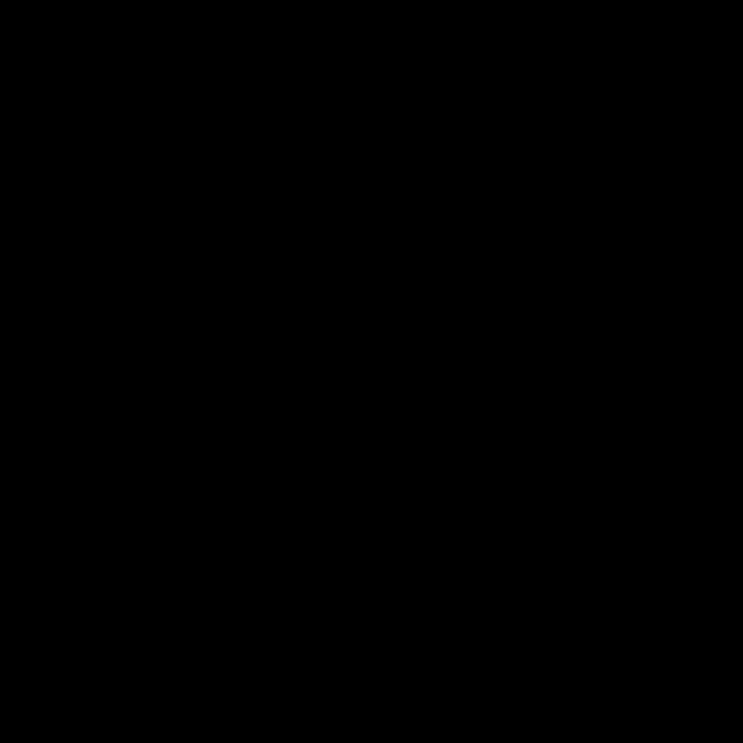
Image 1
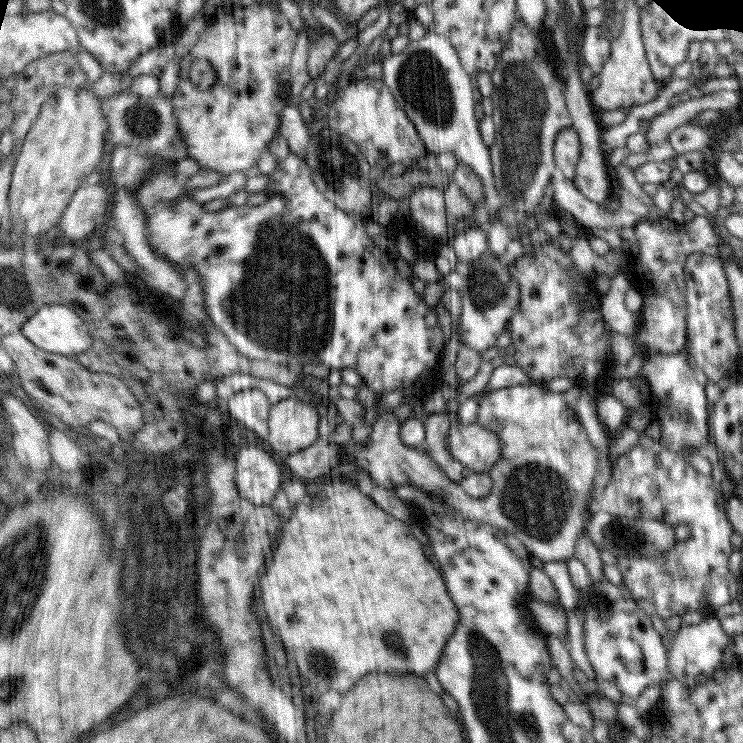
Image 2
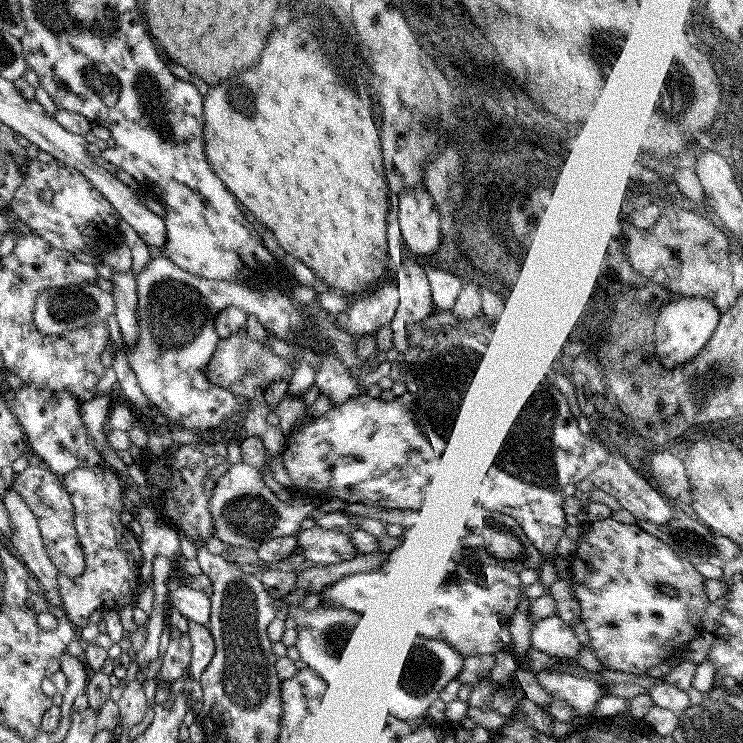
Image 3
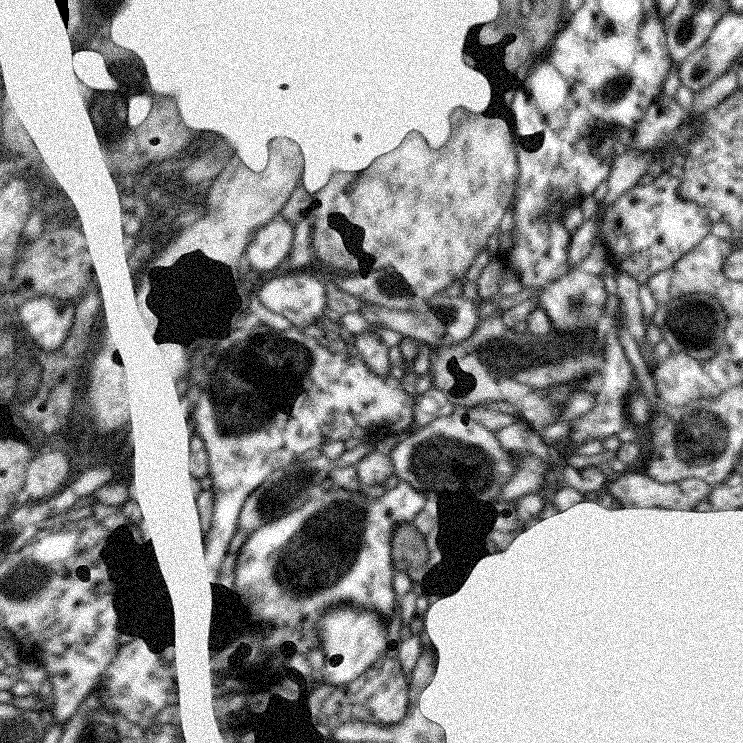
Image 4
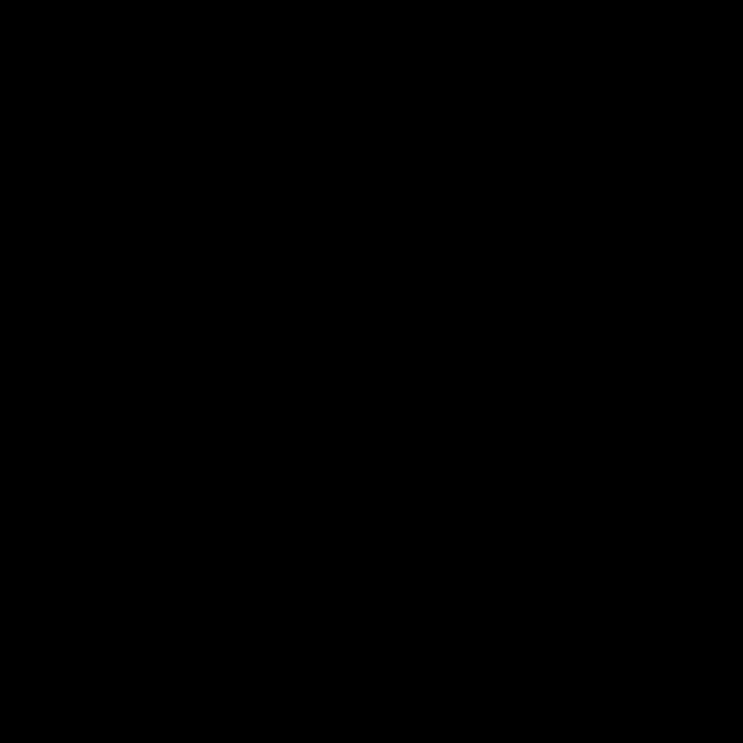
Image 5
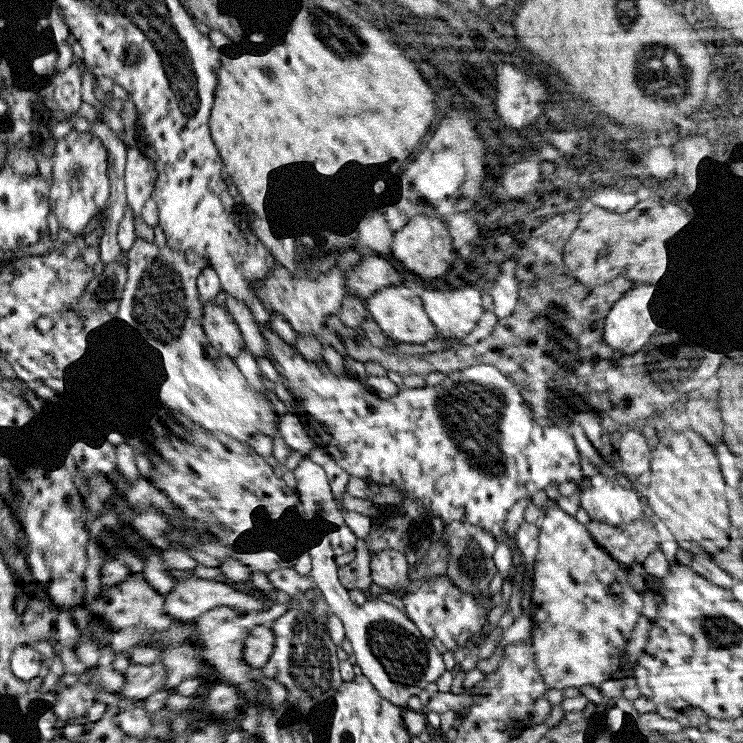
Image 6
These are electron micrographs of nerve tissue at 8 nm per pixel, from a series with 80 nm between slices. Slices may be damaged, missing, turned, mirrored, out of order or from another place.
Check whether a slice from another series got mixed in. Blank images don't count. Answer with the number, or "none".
none

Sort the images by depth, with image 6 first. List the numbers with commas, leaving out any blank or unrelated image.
6, 2, 3, 4

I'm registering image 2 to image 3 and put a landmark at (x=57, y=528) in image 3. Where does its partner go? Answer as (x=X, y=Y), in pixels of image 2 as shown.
(x=704, y=305)

